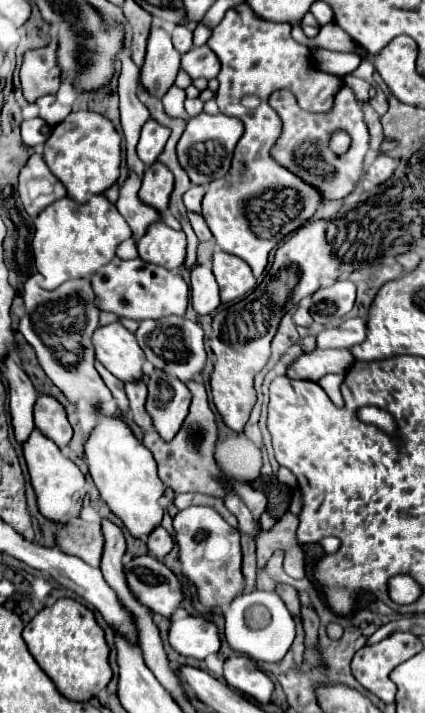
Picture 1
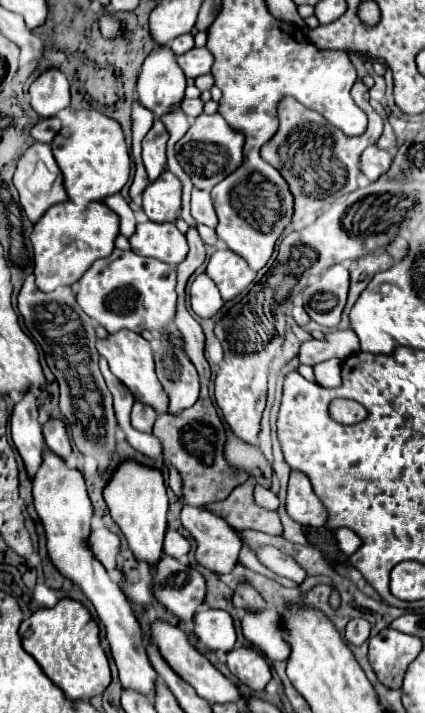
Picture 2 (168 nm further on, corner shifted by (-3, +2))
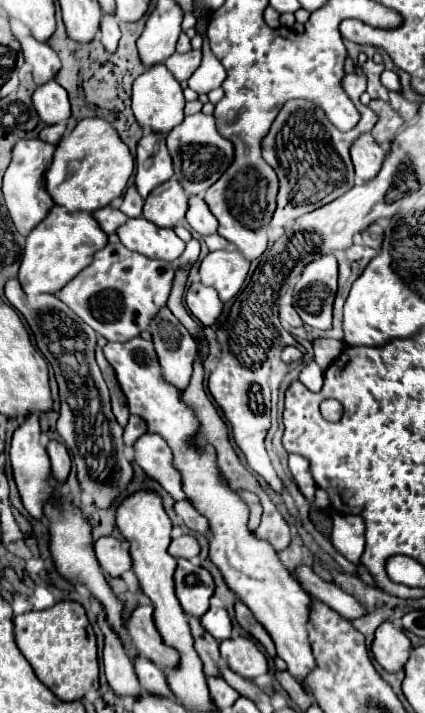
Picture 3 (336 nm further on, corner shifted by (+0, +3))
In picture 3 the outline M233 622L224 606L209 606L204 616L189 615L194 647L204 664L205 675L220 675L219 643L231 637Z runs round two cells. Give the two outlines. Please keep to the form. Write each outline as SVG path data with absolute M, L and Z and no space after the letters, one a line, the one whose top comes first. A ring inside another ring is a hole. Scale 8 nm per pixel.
M209 606L209 610L200 617L200 621L215 640L221 642L231 637L233 622L224 606Z
M189 615L189 626L194 637L194 647L204 664L205 675L220 675L218 665L221 662L219 641L204 629L200 618Z

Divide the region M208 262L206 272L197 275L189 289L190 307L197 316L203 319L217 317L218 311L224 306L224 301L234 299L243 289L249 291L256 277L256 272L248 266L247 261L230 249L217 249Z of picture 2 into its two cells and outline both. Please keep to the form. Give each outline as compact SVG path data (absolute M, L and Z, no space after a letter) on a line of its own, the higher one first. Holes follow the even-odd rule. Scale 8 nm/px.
M217 249L208 262L207 275L213 279L224 301L234 299L243 289L251 289L256 272L234 251Z
M207 272L195 277L189 292L192 311L203 319L217 317L218 311L224 306L224 299Z

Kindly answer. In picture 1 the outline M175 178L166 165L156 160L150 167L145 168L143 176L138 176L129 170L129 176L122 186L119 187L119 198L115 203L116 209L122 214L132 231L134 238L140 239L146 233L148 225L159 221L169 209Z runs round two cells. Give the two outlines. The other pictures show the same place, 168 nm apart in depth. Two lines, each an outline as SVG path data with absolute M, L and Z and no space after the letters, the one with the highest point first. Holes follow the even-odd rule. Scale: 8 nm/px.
M156 160L150 167L145 168L141 176L141 186L138 191L140 201L156 209L158 214L165 216L169 209L175 178L166 165Z
M129 170L129 176L122 186L119 187L119 198L115 203L116 209L122 214L132 231L134 238L140 239L146 233L148 225L162 219L156 209L145 205L138 197L141 186L141 176Z

